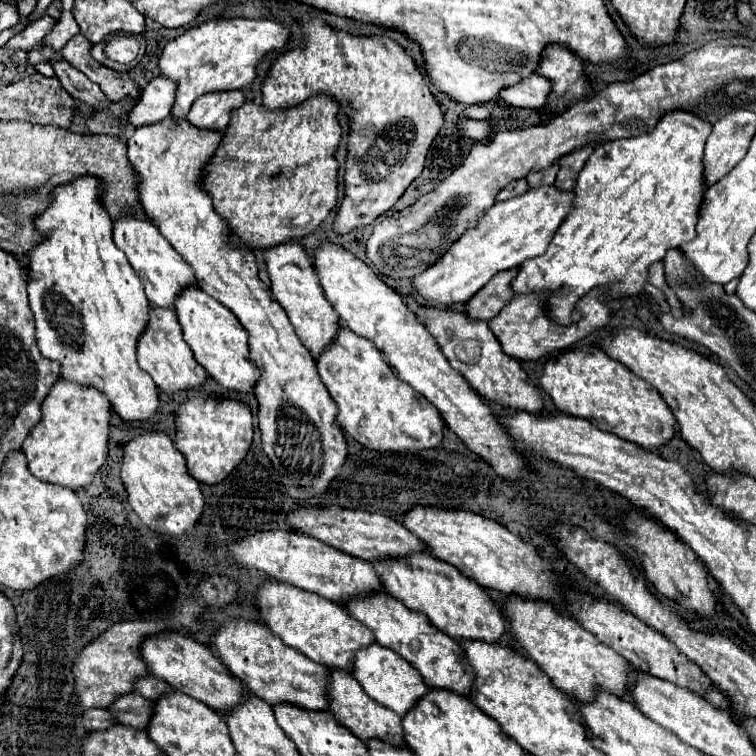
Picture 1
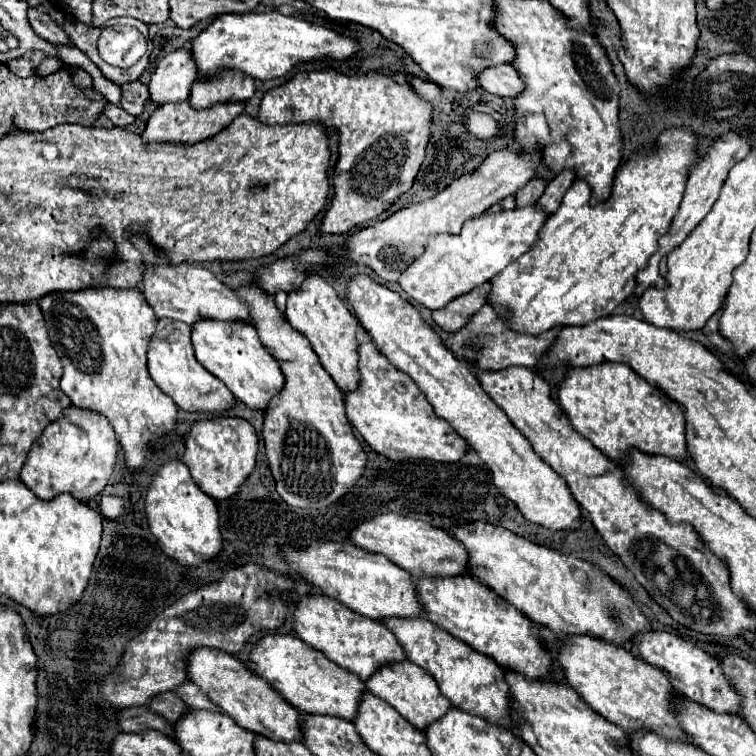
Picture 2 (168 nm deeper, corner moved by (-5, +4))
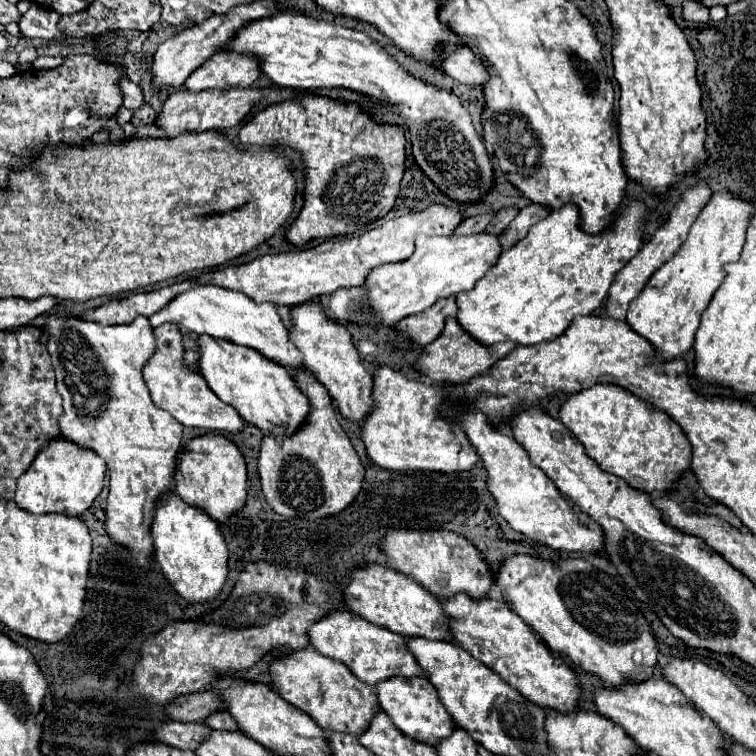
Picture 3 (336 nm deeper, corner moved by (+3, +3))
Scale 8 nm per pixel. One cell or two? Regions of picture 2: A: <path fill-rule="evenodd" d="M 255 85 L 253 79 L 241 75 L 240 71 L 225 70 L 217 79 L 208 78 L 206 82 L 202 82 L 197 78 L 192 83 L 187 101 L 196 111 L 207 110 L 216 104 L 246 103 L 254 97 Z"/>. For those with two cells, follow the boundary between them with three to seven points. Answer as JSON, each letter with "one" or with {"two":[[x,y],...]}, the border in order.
{"A":"one"}

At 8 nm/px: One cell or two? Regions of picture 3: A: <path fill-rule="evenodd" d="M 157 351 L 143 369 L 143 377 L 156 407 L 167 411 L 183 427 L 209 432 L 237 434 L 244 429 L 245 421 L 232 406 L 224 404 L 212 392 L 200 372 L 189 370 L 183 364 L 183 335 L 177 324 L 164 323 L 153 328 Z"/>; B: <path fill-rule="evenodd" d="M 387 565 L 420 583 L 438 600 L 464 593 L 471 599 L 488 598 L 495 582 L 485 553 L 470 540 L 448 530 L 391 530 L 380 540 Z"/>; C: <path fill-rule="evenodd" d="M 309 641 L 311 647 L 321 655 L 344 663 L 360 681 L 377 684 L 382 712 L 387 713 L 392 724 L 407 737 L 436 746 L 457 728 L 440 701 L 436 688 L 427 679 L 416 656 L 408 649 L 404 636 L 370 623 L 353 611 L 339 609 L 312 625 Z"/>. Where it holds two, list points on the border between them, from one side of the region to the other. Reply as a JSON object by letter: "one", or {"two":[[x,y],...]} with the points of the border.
{"A":"one","B":"one","C":{"two":[[426,677],[394,676],[377,684]]}}

